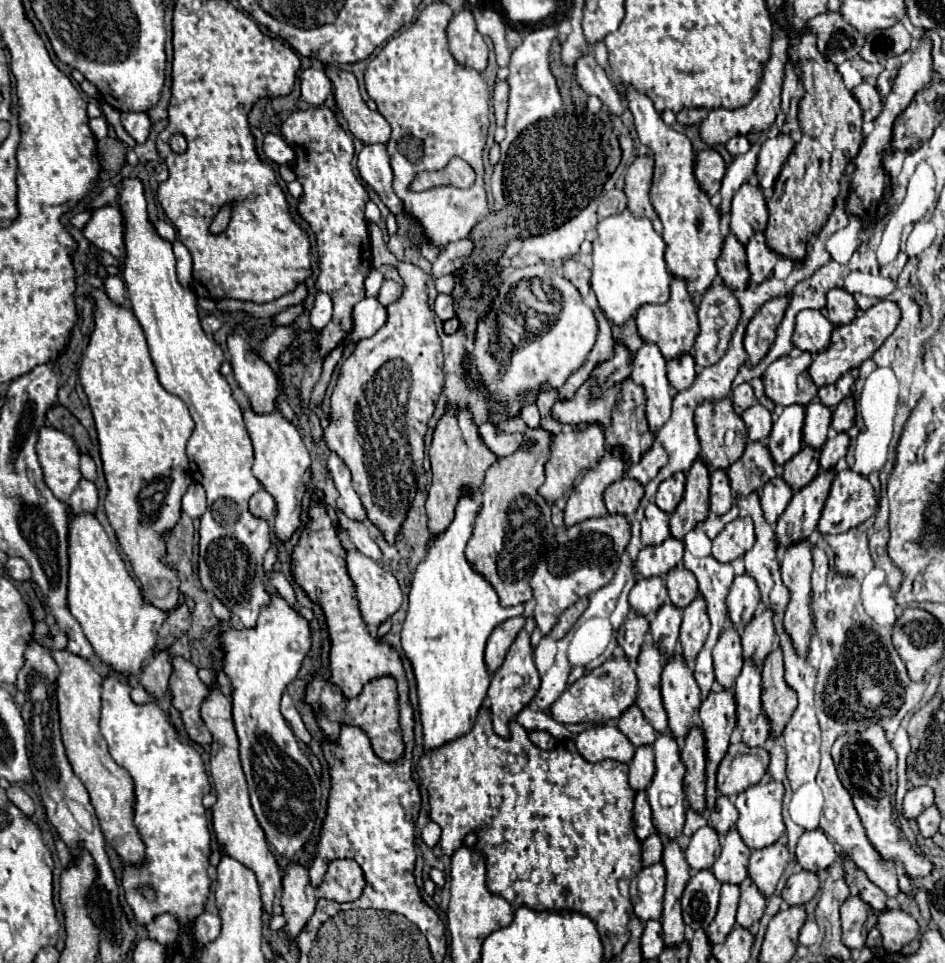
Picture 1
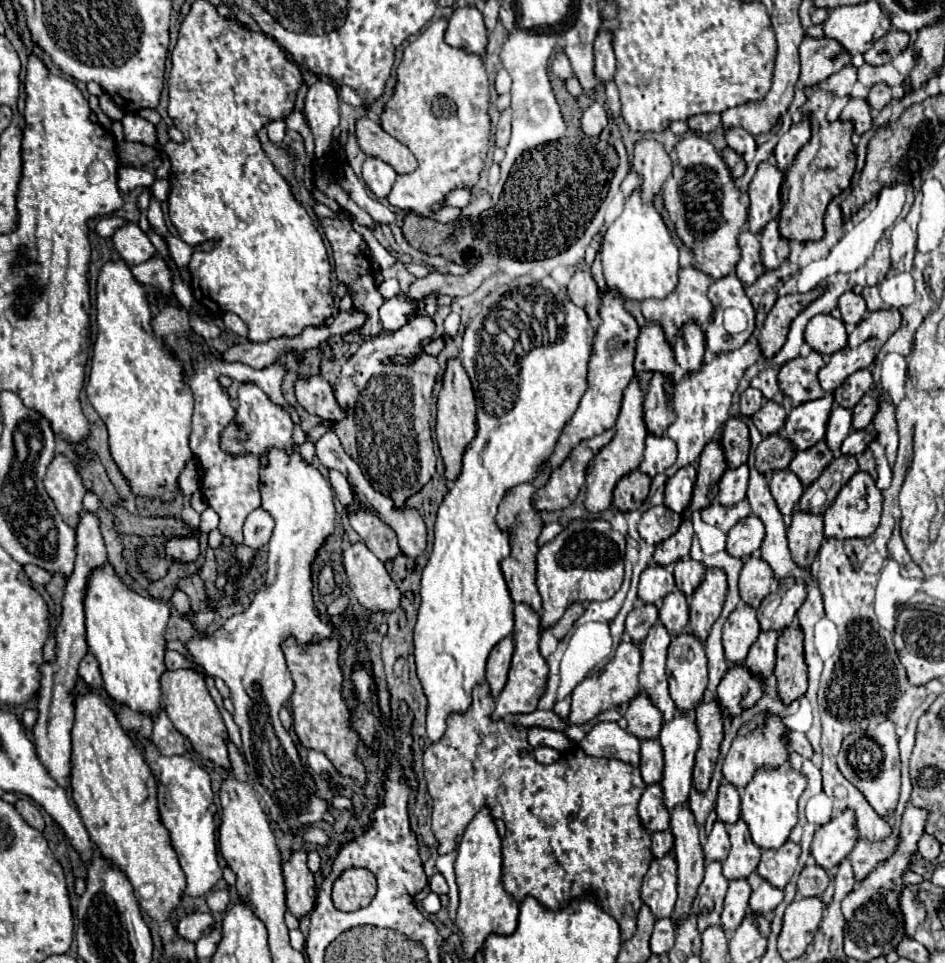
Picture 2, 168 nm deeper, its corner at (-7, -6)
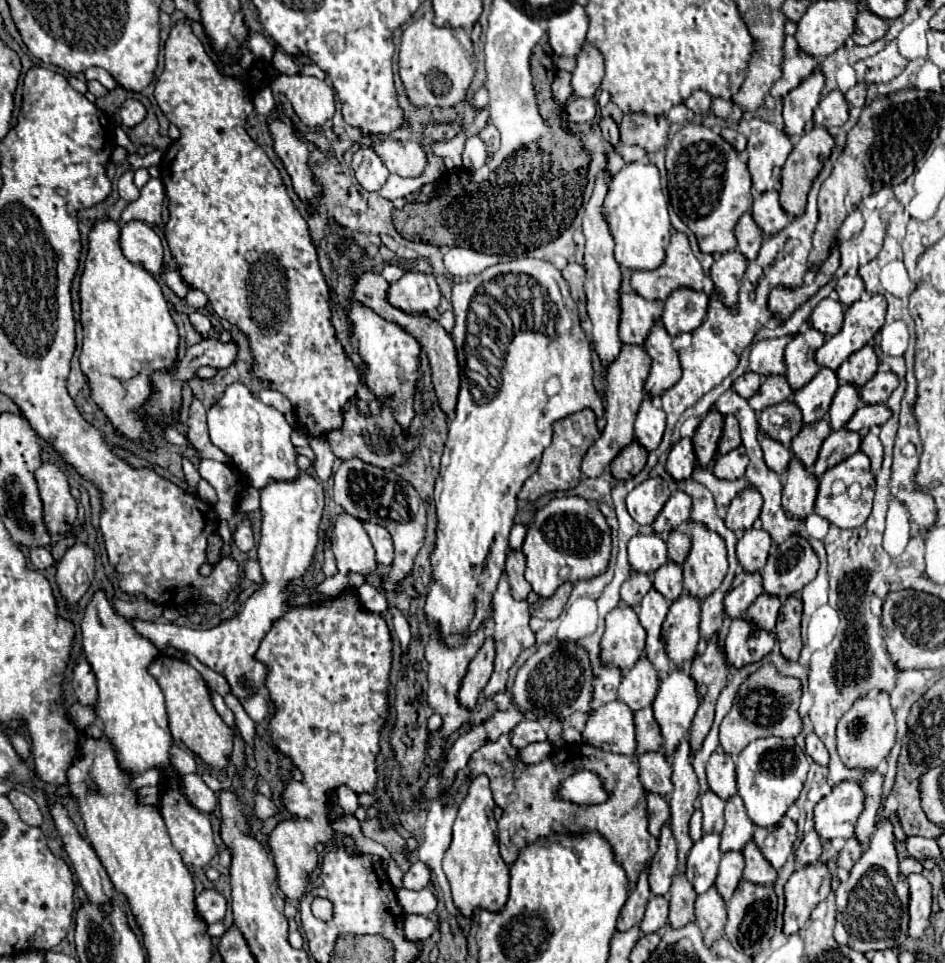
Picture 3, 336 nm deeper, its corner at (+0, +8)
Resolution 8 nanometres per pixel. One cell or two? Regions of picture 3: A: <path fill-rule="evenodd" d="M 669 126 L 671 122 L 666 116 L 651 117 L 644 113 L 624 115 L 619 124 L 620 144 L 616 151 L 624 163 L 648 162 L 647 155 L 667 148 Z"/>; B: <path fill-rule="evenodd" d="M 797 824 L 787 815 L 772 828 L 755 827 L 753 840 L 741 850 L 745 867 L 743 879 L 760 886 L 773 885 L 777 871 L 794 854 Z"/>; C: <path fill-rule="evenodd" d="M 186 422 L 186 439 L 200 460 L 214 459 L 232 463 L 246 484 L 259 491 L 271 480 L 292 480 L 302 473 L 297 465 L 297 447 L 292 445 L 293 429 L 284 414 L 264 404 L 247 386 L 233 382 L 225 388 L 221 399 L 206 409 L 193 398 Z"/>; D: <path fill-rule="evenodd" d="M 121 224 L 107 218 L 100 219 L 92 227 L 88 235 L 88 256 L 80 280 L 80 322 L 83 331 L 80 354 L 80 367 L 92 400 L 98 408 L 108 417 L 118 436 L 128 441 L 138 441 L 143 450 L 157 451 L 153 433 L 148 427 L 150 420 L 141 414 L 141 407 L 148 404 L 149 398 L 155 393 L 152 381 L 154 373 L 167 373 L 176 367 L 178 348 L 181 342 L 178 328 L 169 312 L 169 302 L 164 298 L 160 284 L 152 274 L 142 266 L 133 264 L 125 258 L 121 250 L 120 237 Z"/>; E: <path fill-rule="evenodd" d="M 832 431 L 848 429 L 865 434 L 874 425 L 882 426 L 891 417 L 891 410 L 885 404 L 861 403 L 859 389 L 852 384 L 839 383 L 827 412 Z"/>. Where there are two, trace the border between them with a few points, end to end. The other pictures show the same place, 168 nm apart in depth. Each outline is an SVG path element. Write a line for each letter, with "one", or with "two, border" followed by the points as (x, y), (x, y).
A: two, border (620, 144), (638, 145), (646, 155)
B: two, border (753, 840), (761, 854), (777, 870)
C: two, border (207, 409), (206, 429), (209, 440), (219, 447), (230, 458), (231, 462)
D: one
E: two, border (861, 403), (847, 420), (846, 428)

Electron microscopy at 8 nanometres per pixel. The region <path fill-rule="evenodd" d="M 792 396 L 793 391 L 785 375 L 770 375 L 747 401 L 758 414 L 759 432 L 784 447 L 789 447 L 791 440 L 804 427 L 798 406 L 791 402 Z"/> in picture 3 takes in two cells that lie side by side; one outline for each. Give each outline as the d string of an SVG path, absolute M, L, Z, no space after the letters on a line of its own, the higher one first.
M770 375L766 381L760 385L754 396L748 399L748 405L755 413L767 410L768 406L775 406L780 402L791 401L793 391L786 380L785 375Z
M791 401L768 406L767 410L758 414L757 422L759 432L780 442L784 447L789 447L791 440L804 427L801 412Z

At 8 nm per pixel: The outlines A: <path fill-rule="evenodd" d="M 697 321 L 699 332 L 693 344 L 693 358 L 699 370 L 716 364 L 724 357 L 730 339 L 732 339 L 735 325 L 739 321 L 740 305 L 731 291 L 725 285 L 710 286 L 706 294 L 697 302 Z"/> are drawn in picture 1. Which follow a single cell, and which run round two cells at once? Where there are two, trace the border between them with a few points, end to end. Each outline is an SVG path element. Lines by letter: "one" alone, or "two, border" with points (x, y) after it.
A: one

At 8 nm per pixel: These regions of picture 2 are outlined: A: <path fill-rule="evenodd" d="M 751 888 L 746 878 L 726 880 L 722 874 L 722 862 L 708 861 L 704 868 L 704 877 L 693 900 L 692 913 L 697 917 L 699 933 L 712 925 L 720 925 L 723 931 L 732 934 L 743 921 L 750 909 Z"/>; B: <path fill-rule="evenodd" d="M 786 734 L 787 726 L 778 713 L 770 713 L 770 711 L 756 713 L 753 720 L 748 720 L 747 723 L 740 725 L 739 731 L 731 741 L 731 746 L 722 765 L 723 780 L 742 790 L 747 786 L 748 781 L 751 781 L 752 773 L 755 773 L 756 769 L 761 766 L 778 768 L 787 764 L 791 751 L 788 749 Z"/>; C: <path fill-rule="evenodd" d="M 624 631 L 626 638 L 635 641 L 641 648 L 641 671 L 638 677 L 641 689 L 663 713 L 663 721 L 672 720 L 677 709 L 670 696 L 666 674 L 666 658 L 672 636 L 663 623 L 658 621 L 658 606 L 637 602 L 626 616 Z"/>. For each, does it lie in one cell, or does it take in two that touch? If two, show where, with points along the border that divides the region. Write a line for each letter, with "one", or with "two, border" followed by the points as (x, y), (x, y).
A: two, border (728, 881), (719, 916), (720, 924)
B: one
C: two, border (657, 621), (647, 630), (640, 644)

